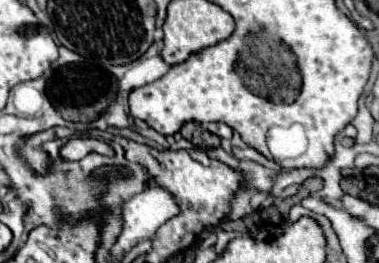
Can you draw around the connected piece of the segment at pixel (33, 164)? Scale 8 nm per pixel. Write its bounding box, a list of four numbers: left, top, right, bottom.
[18,132,52,172]

